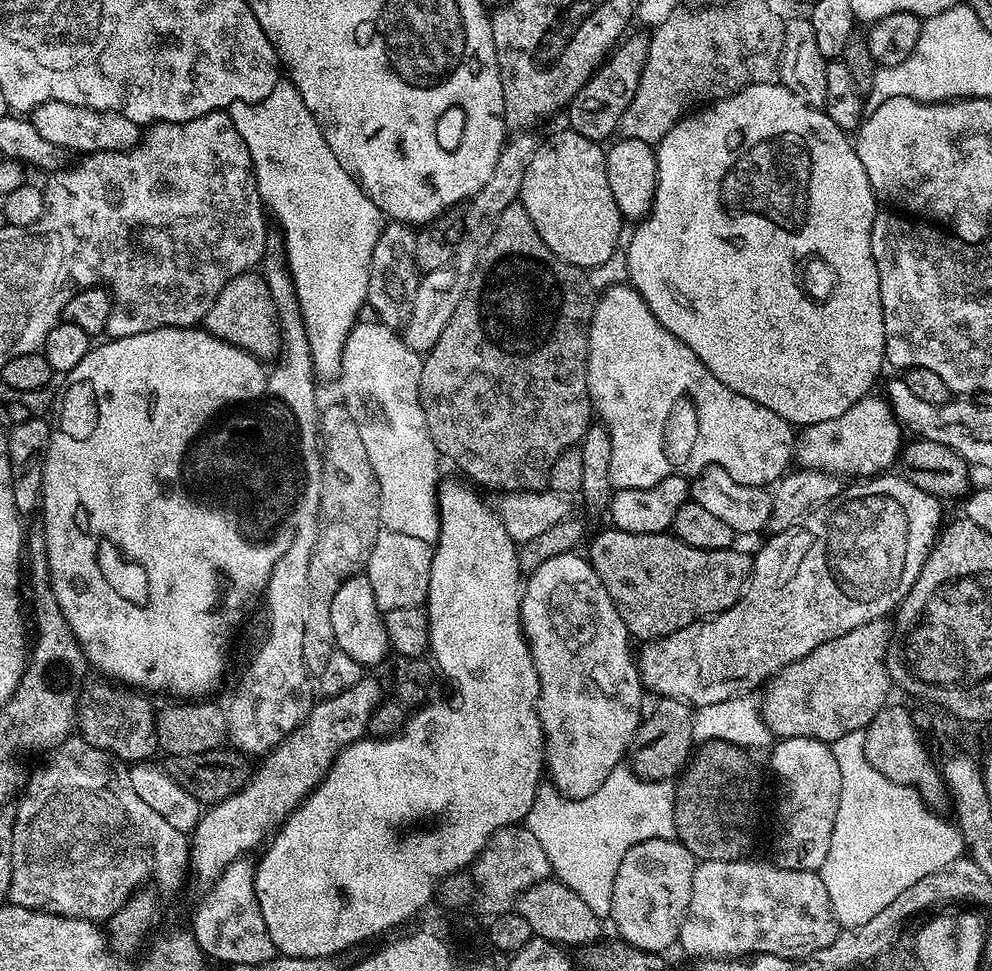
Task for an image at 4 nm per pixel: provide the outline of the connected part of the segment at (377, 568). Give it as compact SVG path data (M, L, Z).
M382 530L376 535L368 555L366 575L381 613L398 610L402 606L419 608L427 601L433 551L433 545L422 542L422 538L410 538L410 534Z

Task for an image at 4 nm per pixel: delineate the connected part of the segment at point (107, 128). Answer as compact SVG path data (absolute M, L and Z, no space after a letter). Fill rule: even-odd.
M42 102L32 109L30 119L34 130L38 130L42 138L47 138L54 142L54 146L62 146L76 154L126 152L135 148L142 139L141 125L135 124L120 112L99 112L86 106L74 106L70 102Z

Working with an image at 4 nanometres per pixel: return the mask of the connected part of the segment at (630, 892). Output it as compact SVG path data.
M650 838L630 846L630 850L626 850L618 866L618 874L614 878L612 890L610 920L611 923L616 923L616 928L620 931L617 932L619 939L647 952L667 953L669 951L667 948L679 941L680 927L690 906L690 890L697 863L696 857L690 854L690 850L686 850L686 846L682 846L675 838L670 840Z

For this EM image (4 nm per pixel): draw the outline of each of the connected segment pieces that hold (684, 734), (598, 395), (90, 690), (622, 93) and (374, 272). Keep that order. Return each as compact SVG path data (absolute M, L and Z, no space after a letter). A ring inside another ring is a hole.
M660 698L655 701L652 713L640 721L632 743L626 753L633 772L643 780L672 780L687 765L693 751L692 713L693 709L683 700Z
M627 283L603 289L592 309L592 321L588 327L588 396L592 399L592 407L599 423L603 424L610 434L608 477L613 489L649 488L662 482L662 478L667 476L699 474L710 467L726 470L730 474L730 478L739 484L745 484L750 488L763 488L775 485L776 481L789 471L794 460L797 433L794 431L793 425L778 418L778 414L774 414L774 410L766 410L766 406L758 406L758 402L750 402L750 398L742 398L742 394L722 386L722 382L718 382L718 378L714 378L714 374L710 374L710 370L706 370L706 366L700 361L698 354L694 354L694 350L690 350L690 346L686 346L686 342L674 338L674 334L670 334L670 330L666 330L666 326L662 326L662 322L658 322L658 318L654 318L650 306L646 306L646 302L637 294L635 288Z
M93 679L80 690L76 707L76 722L79 735L98 750L106 750L117 760L125 762L148 762L155 752L161 751L156 729L157 709L147 700L143 691L128 686L117 686L103 679ZM108 683L108 684L103 684ZM116 687L116 688L115 688ZM145 696L145 697L144 697Z
M632 36L621 39L611 49L610 55L589 76L588 81L573 94L566 109L567 127L571 131L582 134L582 138L590 138L604 142L611 132L615 133L620 126L622 114L626 114L626 106L630 106L630 98L634 98L634 90L638 90L640 75L646 62L649 37Z
M391 221L387 223L380 232L378 242L375 243L374 253L371 254L371 264L370 264L370 274L367 276L367 298L366 302L369 306L369 309L372 308L375 313L373 315L379 320L379 323L387 325L391 329L397 329L403 327L405 321L408 320L410 313L413 308L414 294L417 293L417 286L419 284L420 271L416 266L416 232L411 225L401 224L399 221Z

